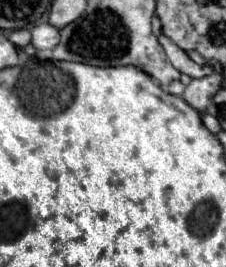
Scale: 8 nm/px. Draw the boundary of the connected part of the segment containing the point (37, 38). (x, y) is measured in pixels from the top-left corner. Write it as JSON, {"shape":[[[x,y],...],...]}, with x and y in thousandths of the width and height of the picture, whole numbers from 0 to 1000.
{"shape":[[[212,86],[159,94],[142,109],[142,169],[159,184],[239,184],[257,154],[265,154],[265,116]]]}

